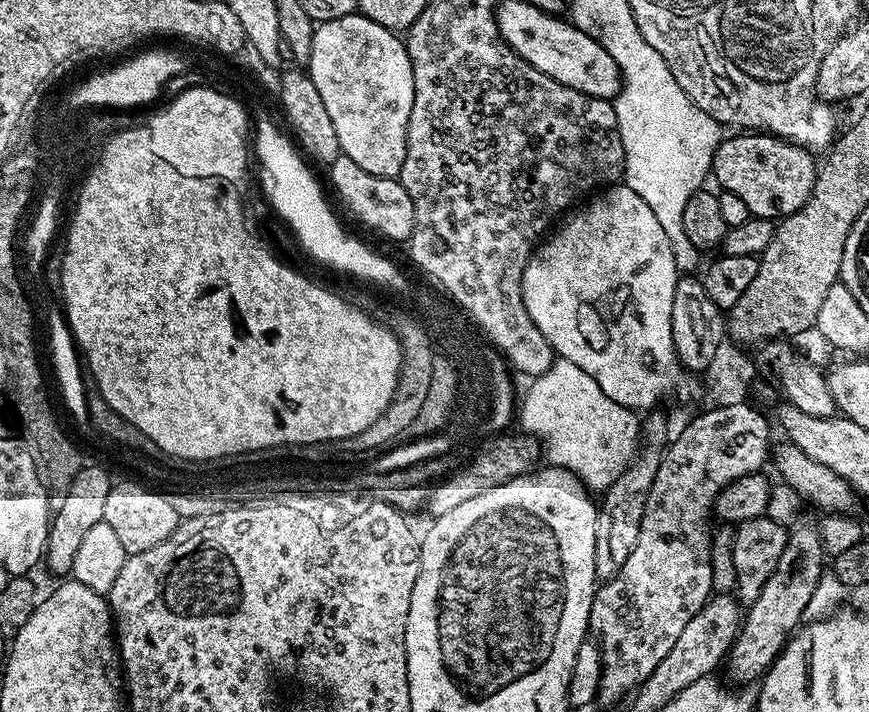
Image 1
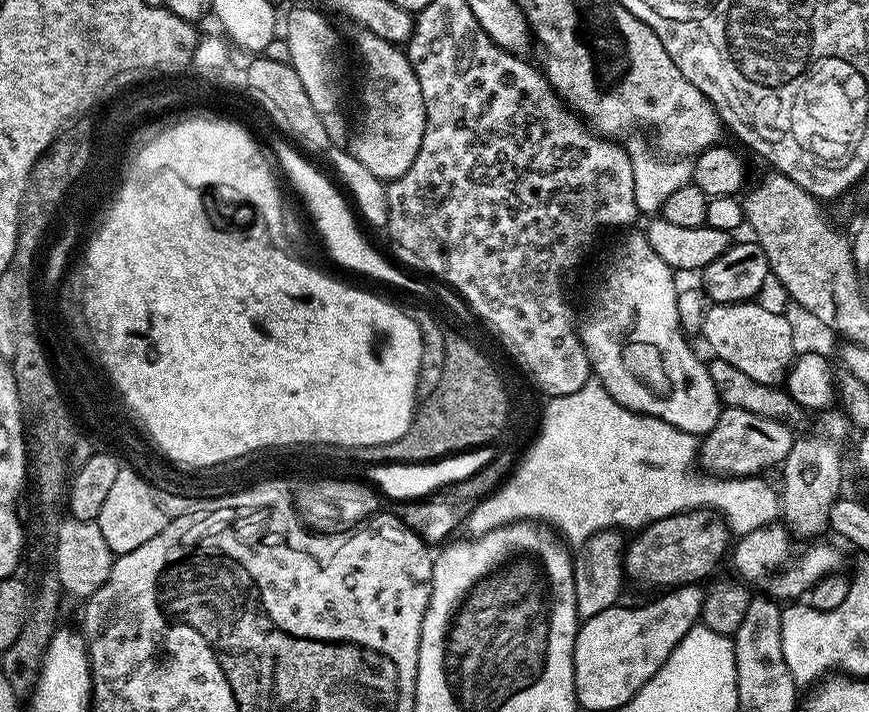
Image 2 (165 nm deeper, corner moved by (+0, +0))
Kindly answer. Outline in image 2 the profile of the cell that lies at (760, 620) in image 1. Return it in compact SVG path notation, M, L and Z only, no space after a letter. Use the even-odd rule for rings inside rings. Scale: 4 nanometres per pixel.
M840 410L821 411L815 418L816 426L809 436L797 435L792 441L790 454L786 454L782 471L784 471L784 496L782 494L782 520L789 532L797 538L816 538L819 532L829 531L830 510L836 500L841 499L840 487L844 484L844 464L840 461L840 447L850 431L849 419Z

